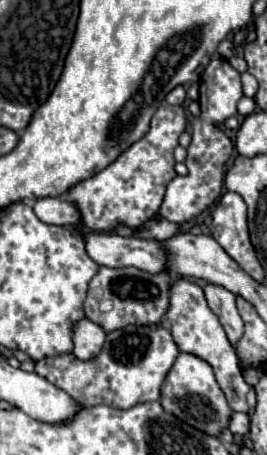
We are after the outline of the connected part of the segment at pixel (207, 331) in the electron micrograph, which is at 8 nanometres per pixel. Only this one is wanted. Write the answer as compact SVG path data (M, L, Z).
M178 279L172 289L170 289L170 307L166 311L166 321L170 325L170 333L174 337L174 341L178 343L178 349L182 353L192 353L200 359L204 359L216 375L216 381L220 385L220 389L224 391L230 407L234 411L244 411L248 413L248 403L246 403L246 393L250 389L250 385L244 381L242 371L238 369L238 357L234 347L230 345L222 323L218 321L218 317L210 311L206 299L204 299L204 291L186 281L186 279Z

